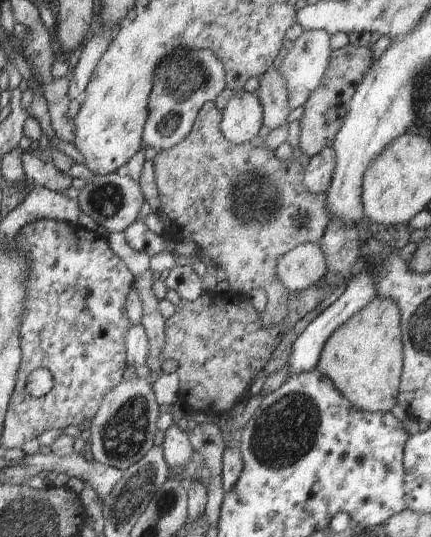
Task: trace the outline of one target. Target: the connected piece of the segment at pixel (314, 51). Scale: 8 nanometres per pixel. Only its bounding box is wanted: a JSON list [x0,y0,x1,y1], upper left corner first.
[278,30,333,109]

